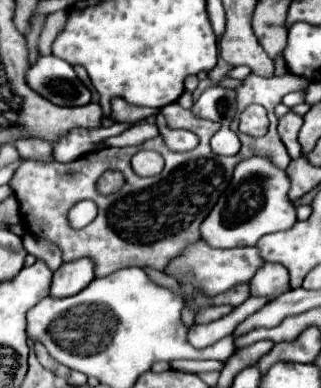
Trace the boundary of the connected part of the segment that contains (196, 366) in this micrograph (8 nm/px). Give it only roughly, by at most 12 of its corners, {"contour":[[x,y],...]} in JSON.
{"contour":[[173,360],[171,368],[185,372],[221,370],[215,360]]}

